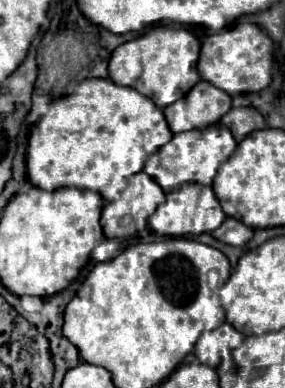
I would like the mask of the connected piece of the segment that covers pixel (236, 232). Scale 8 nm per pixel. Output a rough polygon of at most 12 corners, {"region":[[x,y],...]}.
{"region":[[226,217],[214,235],[222,243],[246,247],[254,229]]}

